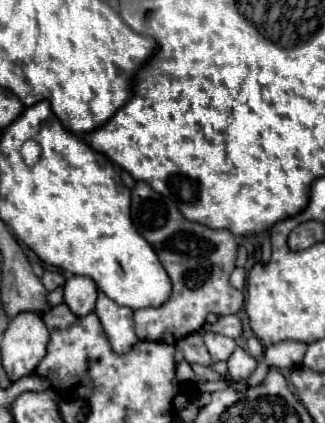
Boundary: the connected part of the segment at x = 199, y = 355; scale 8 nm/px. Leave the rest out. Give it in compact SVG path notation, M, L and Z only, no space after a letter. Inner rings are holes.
M198 332L178 340L176 348L184 352L184 358L190 364L202 364L202 366L212 366L214 364L214 360L210 358L210 354L208 354L208 350L204 346L204 340L202 340L202 336Z

